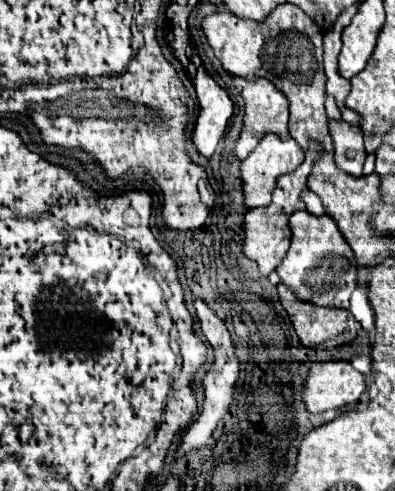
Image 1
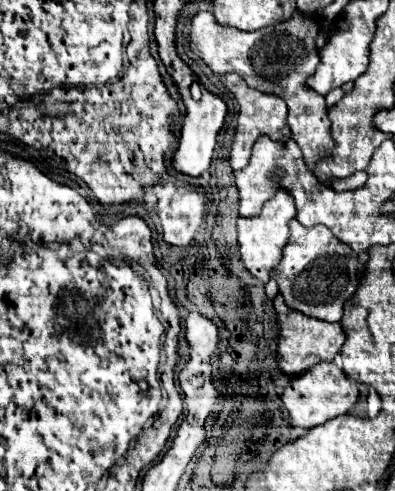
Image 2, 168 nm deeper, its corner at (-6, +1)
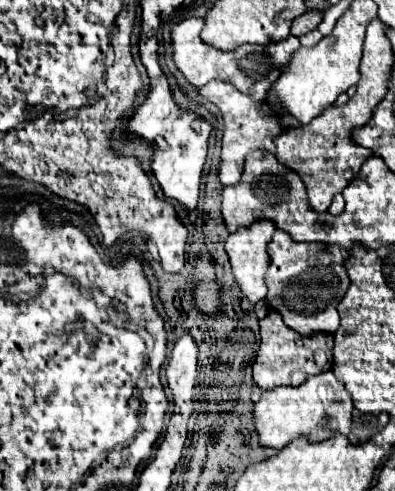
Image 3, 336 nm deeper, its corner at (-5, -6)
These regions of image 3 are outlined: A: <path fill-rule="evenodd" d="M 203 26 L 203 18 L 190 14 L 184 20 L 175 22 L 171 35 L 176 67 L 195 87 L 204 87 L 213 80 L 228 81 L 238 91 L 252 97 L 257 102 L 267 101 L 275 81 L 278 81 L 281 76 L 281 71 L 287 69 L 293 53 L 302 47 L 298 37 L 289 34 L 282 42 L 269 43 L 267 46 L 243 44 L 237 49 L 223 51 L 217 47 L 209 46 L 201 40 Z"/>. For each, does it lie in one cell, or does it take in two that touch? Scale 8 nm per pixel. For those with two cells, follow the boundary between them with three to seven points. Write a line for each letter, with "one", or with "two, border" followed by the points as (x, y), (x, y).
A: one

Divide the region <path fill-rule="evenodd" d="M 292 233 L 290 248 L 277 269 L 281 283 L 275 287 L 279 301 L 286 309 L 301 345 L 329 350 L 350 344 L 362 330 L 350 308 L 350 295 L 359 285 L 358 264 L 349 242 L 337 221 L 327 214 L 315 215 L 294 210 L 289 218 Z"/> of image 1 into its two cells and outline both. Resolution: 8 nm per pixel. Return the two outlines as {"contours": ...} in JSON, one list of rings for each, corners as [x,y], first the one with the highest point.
{"contours":[[[[294,210],[289,218],[289,226],[292,233],[290,248],[275,269],[281,282],[289,285],[302,301],[349,309],[350,295],[359,285],[360,270],[337,221],[327,214],[319,216],[306,210]]],[[[283,282],[278,283],[275,292],[279,294],[279,301],[286,309],[301,345],[306,348],[331,351],[334,347],[342,346],[345,343],[350,344],[362,330],[360,321],[356,321],[349,309],[337,306],[319,306],[317,303],[302,301],[301,298],[296,297],[294,290]]]]}

